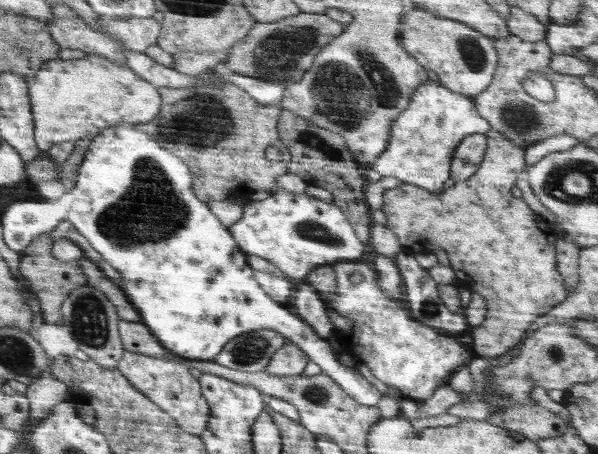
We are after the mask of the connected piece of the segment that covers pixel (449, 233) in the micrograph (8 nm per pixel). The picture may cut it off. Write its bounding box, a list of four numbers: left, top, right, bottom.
[381,129,568,358]

